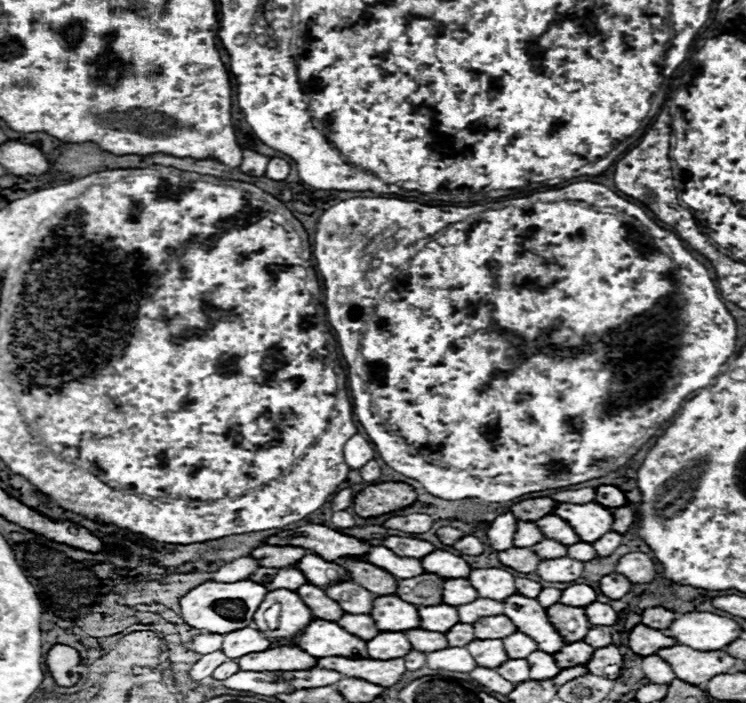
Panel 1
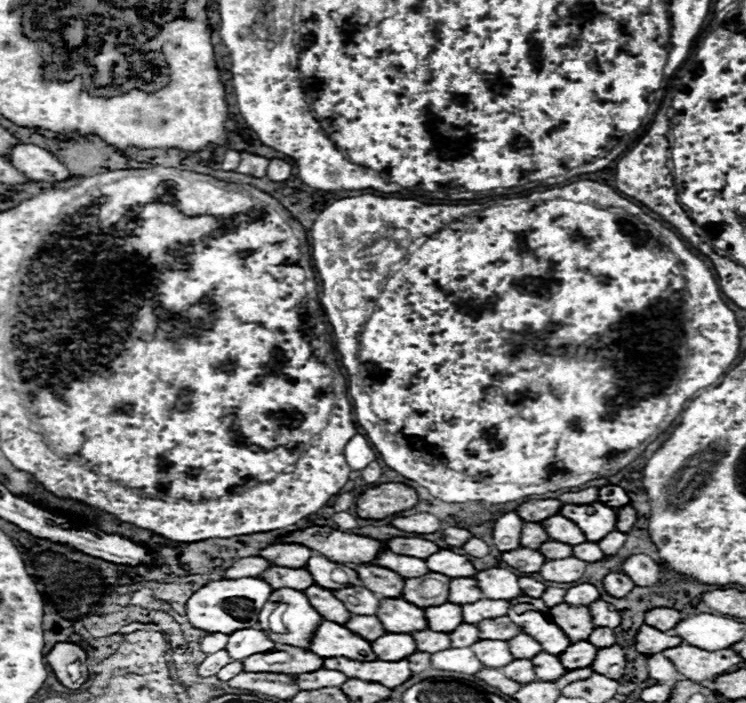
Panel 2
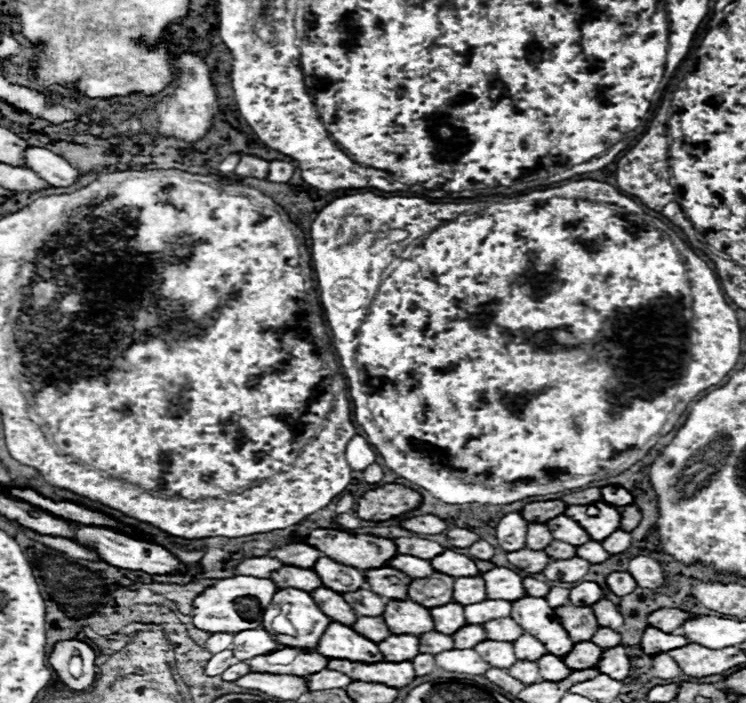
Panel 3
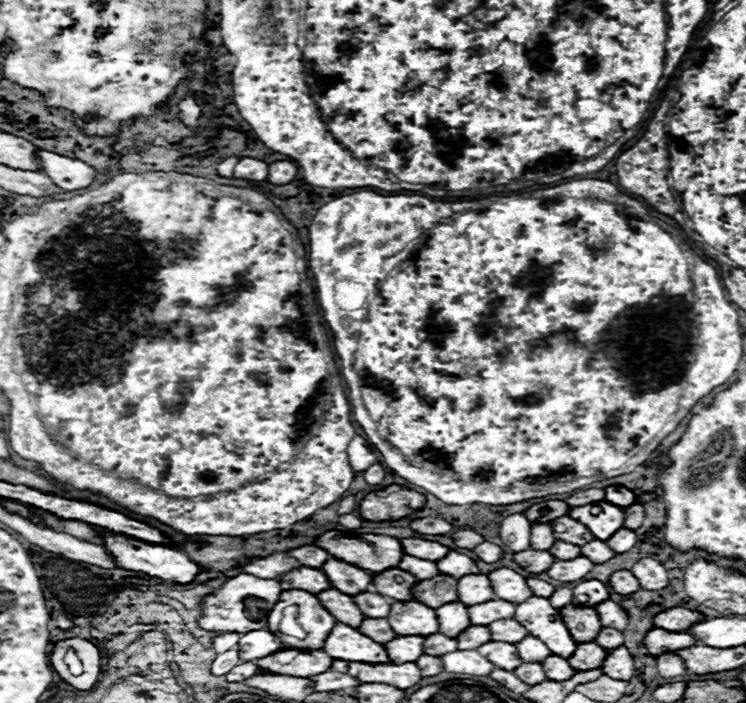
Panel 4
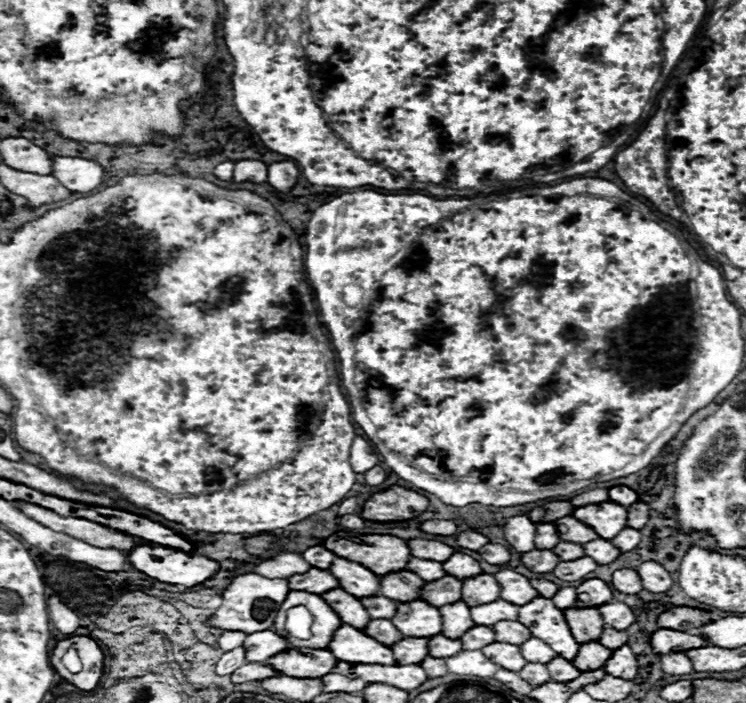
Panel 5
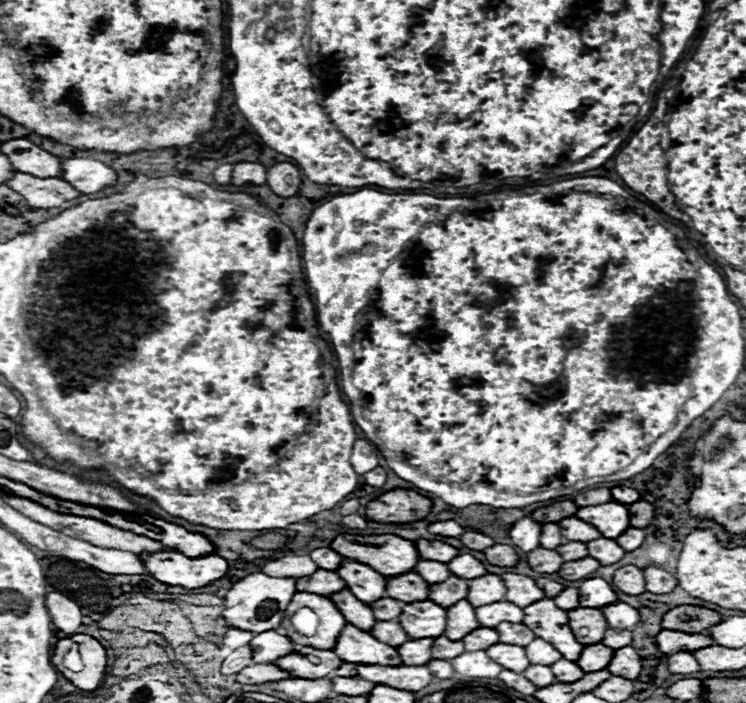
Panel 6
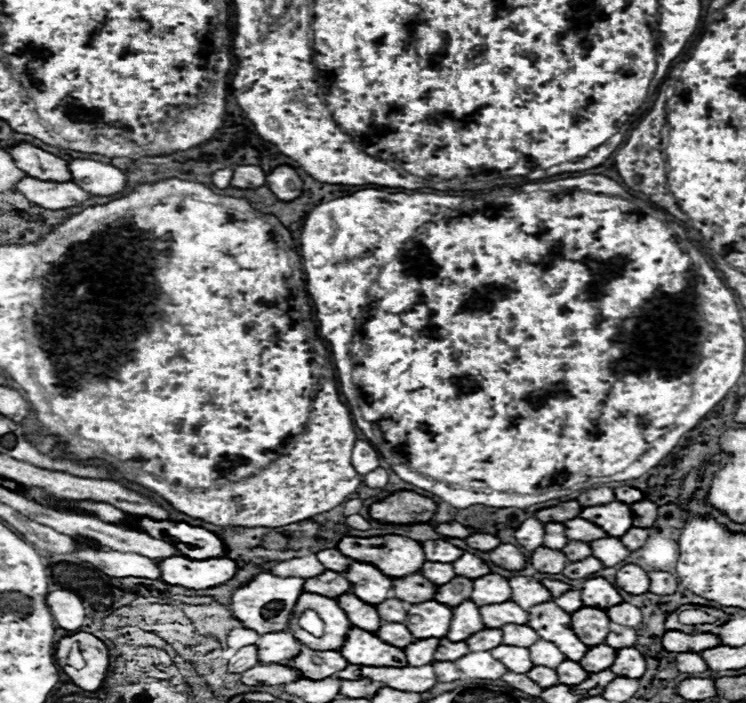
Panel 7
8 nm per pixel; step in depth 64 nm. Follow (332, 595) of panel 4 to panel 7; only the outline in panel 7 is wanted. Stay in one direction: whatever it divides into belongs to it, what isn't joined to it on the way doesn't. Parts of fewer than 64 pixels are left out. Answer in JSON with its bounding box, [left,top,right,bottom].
[336,594,382,632]

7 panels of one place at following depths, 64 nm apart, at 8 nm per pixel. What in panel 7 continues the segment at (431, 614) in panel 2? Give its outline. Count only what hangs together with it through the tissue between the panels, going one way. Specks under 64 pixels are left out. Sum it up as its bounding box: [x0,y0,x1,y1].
[446,600,484,642]

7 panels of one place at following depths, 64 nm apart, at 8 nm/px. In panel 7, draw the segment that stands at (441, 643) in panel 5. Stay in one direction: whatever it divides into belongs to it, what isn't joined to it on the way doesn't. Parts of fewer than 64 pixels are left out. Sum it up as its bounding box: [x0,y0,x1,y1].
[434,638,470,662]

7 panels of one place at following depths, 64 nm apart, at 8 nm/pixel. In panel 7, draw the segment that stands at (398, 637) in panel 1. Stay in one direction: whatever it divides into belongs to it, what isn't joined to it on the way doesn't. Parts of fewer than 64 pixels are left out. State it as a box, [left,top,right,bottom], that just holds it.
[404,638,440,666]

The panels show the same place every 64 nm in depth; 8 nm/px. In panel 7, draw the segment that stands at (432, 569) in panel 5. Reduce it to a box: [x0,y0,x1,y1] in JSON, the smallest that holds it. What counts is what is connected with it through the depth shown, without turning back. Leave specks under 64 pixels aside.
[420,562,456,584]

